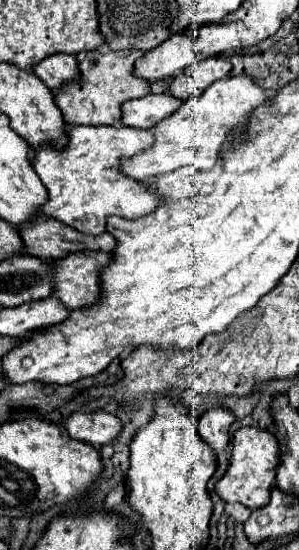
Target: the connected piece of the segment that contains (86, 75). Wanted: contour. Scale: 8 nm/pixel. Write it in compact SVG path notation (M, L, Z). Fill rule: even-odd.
M109 51L99 55L97 59L89 59L89 55L79 63L81 81L63 87L55 95L57 107L63 111L65 123L71 125L119 125L121 123L121 105L133 97L147 95L151 91L151 83L147 79L139 79L133 75L133 63L143 57L141 51Z

